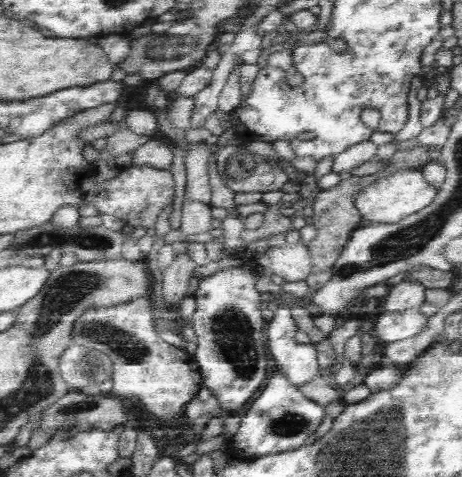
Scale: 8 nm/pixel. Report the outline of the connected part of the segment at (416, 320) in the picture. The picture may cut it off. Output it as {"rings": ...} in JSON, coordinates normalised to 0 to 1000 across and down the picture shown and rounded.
{"rings":[[[907,650],[825,660],[801,698],[818,719],[838,723],[918,694],[922,671]]]}

